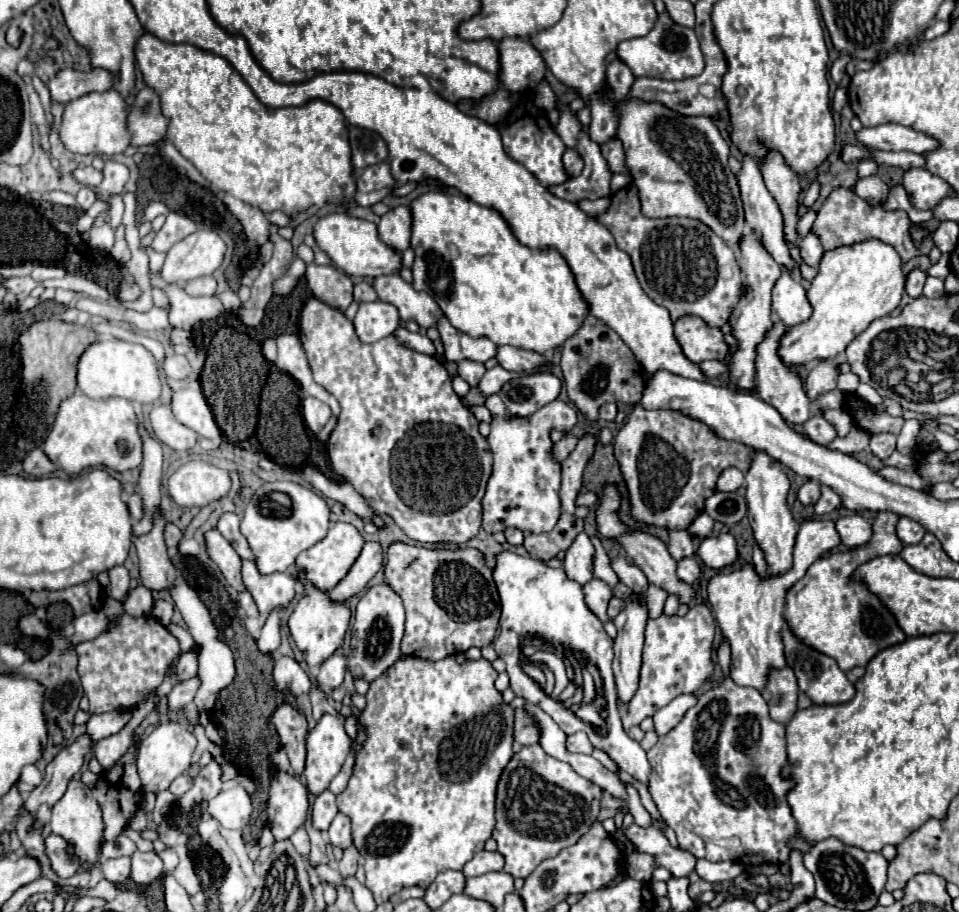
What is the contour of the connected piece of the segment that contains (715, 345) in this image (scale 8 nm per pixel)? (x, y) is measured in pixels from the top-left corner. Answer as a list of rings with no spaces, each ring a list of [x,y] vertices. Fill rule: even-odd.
[[[682,316],[674,324],[674,334],[692,362],[704,360],[726,360],[730,354],[730,346],[724,342],[724,334],[720,328],[712,328],[704,324],[698,316]]]

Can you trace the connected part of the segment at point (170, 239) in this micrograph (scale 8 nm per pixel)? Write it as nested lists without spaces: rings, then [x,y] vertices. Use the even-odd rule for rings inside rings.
[[[168,212],[162,230],[156,234],[156,238],[152,242],[152,248],[158,252],[168,252],[168,248],[172,248],[172,244],[184,240],[188,234],[192,234],[196,230],[198,230],[198,224],[192,222],[190,218],[186,218],[184,214]]]

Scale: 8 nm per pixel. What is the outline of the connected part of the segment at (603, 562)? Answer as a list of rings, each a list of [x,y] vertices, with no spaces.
[[[592,536],[592,544],[594,544],[594,548],[596,548],[594,576],[600,578],[600,580],[604,580],[604,582],[610,584],[610,586],[616,586],[616,584],[618,584],[618,576],[614,574],[614,570],[612,570],[612,566],[610,566],[610,560],[608,560],[608,556],[606,556],[606,552],[604,552],[604,548],[602,548],[602,544],[600,544],[600,538],[598,538],[598,536]]]

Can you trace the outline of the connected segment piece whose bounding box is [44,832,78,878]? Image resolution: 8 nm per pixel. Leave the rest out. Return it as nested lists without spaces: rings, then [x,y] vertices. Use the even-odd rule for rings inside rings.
[[[46,834],[44,836],[44,844],[46,844],[46,856],[48,856],[48,860],[50,860],[50,866],[52,866],[52,870],[60,876],[60,878],[70,878],[70,876],[74,876],[76,874],[76,870],[78,870],[78,860],[74,860],[74,858],[70,858],[68,854],[66,854],[66,842],[64,842],[64,838],[60,838],[60,836],[56,836],[56,834]]]

